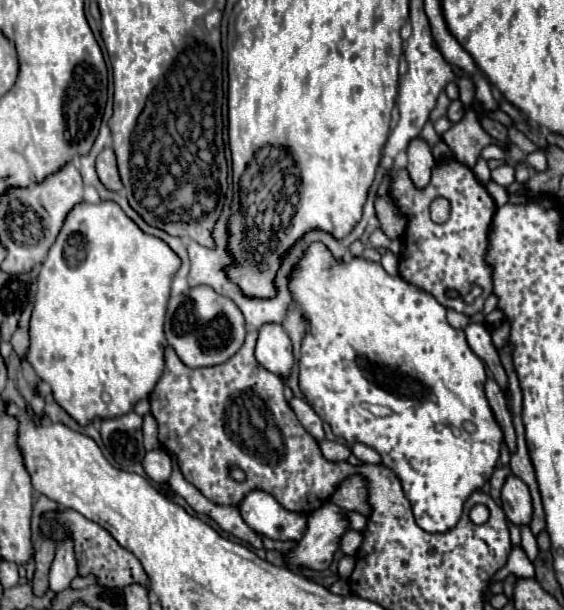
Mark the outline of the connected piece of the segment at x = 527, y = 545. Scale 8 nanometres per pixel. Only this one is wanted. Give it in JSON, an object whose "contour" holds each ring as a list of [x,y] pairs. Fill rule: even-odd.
{"contour":[[[522,527],[522,549],[528,553],[528,557],[534,561],[536,555],[538,555],[538,545],[536,545],[536,539],[534,535],[530,533],[530,527]]]}

